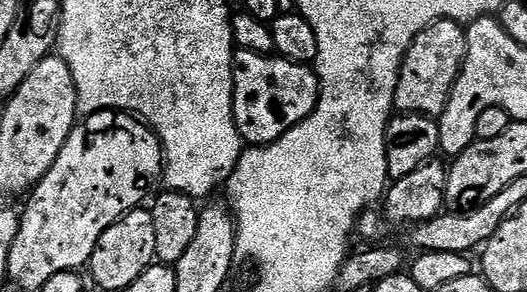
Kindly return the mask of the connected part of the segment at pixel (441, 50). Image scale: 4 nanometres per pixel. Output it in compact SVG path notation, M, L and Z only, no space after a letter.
M443 18L440 22L429 24L411 41L406 56L399 69L399 79L395 89L396 111L405 114L426 114L438 119L449 104L456 80L467 55L467 31L452 18Z

